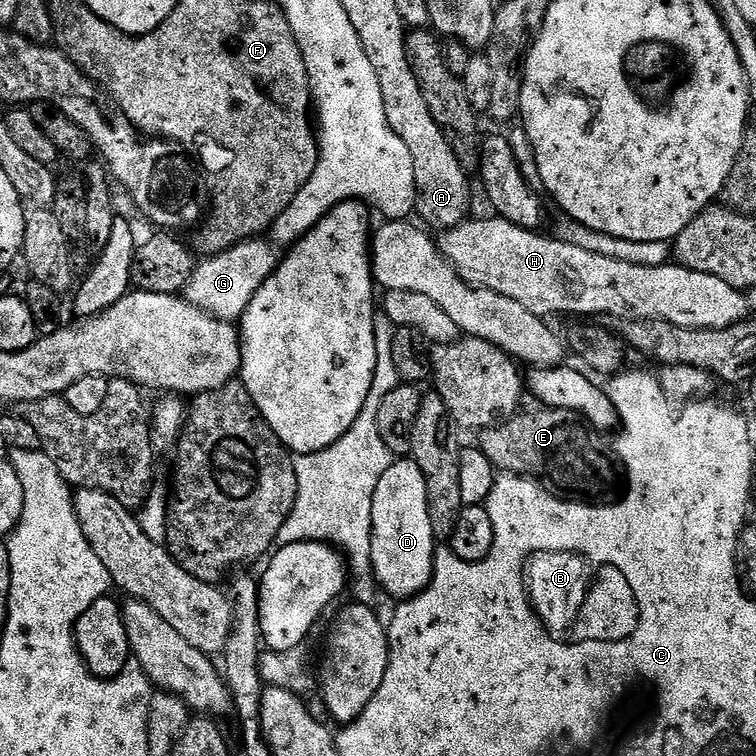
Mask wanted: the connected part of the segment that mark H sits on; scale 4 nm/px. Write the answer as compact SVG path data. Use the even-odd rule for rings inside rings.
M469 218L457 228L449 228L443 233L444 237L439 237L440 253L446 257L454 266L454 270L468 284L472 284L476 288L485 288L486 290L494 290L498 294L506 294L506 298L514 298L514 302L519 302L521 306L526 306L526 310L530 310L535 316L543 316L545 318L553 318L559 312L573 312L576 318L604 318L600 316L617 316L620 322L630 320L661 320L662 322L670 322L674 326L682 326L690 330L722 330L729 328L735 324L743 324L749 319L750 309L748 306L748 297L743 291L734 286L730 286L726 282L722 282L722 278L714 278L714 274L706 274L698 270L690 270L683 268L678 262L669 262L667 264L659 264L658 266L638 266L634 262L622 262L618 258L606 258L602 254L594 254L590 250L582 250L582 246L574 246L566 243L565 240L553 238L551 235L539 236L539 231L531 228L523 228L522 226L514 226L509 220L501 220L499 218L491 218L492 220L475 220Z

